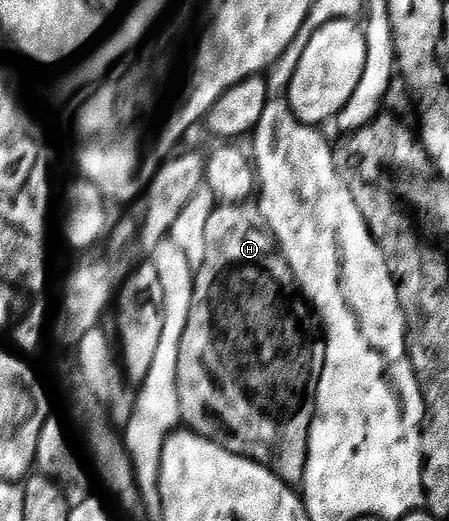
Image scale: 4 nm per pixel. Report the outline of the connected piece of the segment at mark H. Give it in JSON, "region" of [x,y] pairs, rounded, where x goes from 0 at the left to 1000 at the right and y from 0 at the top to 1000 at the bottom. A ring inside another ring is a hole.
{"region":[[[492,390],[470,411],[468,426],[459,438],[472,438],[472,461],[490,461],[490,514],[499,514],[499,530],[490,530],[490,568],[481,568],[481,583],[454,583],[454,568],[445,568],[445,583],[428,583],[421,618],[414,622],[414,641],[405,649],[403,672],[396,681],[396,745],[410,745],[410,775],[428,775],[428,783],[445,783],[445,768],[463,775],[463,798],[481,804],[494,820],[508,827],[506,850],[523,866],[546,873],[555,883],[570,883],[588,893],[635,929],[668,933],[677,927],[677,904],[686,887],[686,843],[690,841],[690,818],[704,798],[704,758],[708,756],[708,733],[717,726],[717,710],[726,695],[728,651],[717,635],[717,622],[699,605],[670,551],[650,524],[650,512],[626,484],[615,466],[615,451],[601,441],[601,434],[588,424],[588,413],[577,397],[557,395],[559,390],[532,392]],[[437,729],[463,729],[445,752],[437,752]]]}

